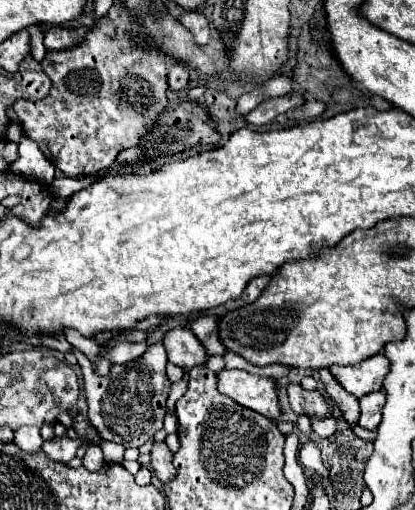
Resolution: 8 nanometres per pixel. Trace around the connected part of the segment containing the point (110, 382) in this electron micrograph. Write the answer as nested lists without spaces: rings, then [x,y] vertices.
[[[161,341],[149,345],[145,355],[131,363],[111,365],[107,375],[97,375],[91,361],[75,347],[71,347],[71,353],[77,357],[83,373],[83,395],[89,407],[89,421],[97,427],[103,439],[121,443],[123,447],[141,447],[145,441],[153,439],[159,429],[163,429],[163,417],[167,411],[165,401],[171,381],[165,375],[167,353]]]

